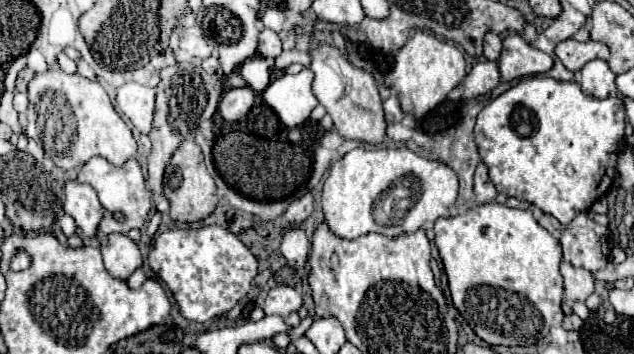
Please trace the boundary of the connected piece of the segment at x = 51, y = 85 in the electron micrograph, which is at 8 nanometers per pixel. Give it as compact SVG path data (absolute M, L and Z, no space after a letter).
M49 70L37 74L29 82L29 102L37 102L37 126L45 146L45 154L61 168L81 168L93 156L107 158L113 166L137 156L137 142L131 128L115 112L105 88L81 74L65 74L63 70Z

